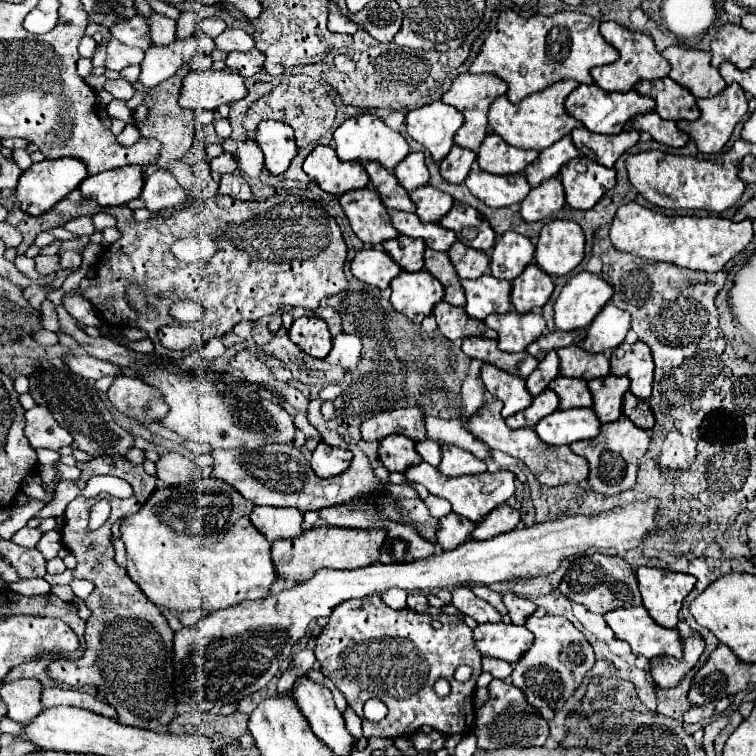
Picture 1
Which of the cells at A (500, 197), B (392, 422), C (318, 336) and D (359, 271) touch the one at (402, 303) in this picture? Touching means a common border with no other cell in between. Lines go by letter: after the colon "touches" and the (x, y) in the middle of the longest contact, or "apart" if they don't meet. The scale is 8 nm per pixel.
A: apart
B: apart
C: apart
D: touches (394, 278)

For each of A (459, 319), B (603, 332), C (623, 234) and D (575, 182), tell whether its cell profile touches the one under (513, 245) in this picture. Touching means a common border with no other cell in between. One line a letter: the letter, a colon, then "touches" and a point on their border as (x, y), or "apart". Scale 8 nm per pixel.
A: apart
B: apart
C: apart
D: apart

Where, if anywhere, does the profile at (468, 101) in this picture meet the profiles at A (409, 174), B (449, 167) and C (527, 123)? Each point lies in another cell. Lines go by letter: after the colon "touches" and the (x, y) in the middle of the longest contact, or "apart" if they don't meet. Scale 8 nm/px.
A: apart
B: touches (464, 147)
C: touches (490, 107)

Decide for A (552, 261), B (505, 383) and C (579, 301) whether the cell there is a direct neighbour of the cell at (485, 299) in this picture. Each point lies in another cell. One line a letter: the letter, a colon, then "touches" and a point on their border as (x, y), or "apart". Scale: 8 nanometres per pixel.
A: apart
B: apart
C: apart

